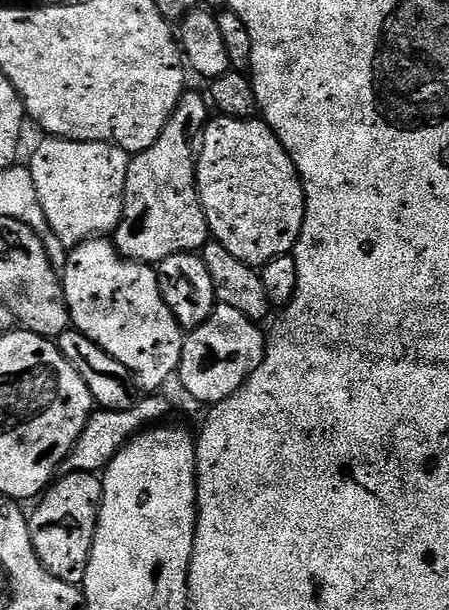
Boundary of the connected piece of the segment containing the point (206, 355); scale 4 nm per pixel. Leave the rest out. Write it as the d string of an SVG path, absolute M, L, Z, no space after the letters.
M218 303L211 317L203 325L192 328L185 336L179 380L181 387L193 399L212 405L231 397L259 369L265 356L266 332L260 331L252 319L243 317L239 309Z

